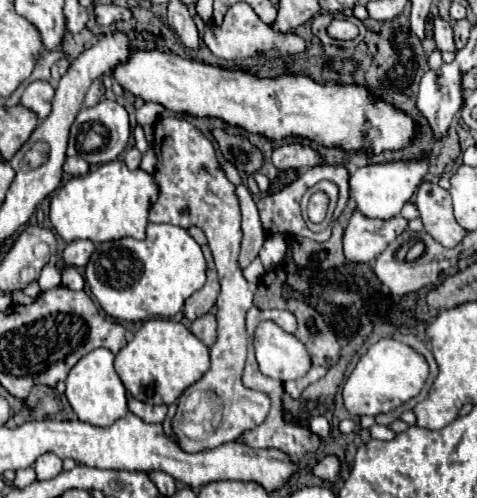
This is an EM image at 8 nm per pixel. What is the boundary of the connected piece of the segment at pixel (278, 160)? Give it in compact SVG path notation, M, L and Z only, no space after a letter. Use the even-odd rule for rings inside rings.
M282 144L278 148L274 148L272 152L272 164L278 168L278 170L290 170L290 168L296 168L296 170L302 170L302 168L312 168L316 164L320 164L324 158L312 150L310 146L304 146L304 144Z

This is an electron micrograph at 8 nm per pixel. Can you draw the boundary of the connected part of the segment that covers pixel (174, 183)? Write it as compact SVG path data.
M160 116L154 124L154 152L158 156L154 180L158 184L158 200L150 208L150 222L158 224L174 224L182 228L198 226L204 230L208 238L208 246L214 256L214 264L218 270L218 278L222 284L222 292L216 302L216 318L218 318L218 340L210 348L210 370L194 385L196 390L212 390L224 402L224 416L220 426L212 436L200 442L188 440L178 428L174 428L174 436L184 452L200 452L212 450L220 444L234 442L244 430L250 430L264 422L270 400L266 394L250 390L242 384L242 370L246 362L246 326L244 316L253 306L257 284L246 282L242 276L242 268L238 266L240 252L240 204L236 196L236 186L226 178L214 144L188 120L176 116Z

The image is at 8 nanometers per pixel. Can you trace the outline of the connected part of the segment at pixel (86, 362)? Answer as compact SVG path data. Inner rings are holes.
M96 348L80 358L66 378L66 398L76 416L92 426L108 426L124 416L128 412L126 388L114 370L114 354L106 348Z

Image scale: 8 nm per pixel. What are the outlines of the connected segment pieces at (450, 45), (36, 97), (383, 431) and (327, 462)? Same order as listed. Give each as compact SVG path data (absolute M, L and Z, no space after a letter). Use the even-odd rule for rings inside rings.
M436 18L436 20L434 20L434 40L436 40L436 48L438 48L438 50L456 52L452 28L450 28L450 24L444 22L442 18Z
M32 82L24 94L22 94L22 106L32 110L40 120L44 120L50 114L54 98L54 88L50 82Z
M380 424L370 426L368 432L370 432L370 436L376 438L376 440L392 440L392 438L394 438L394 432L392 432L390 428L386 428L386 426L380 426Z
M324 456L314 468L314 474L324 478L324 480L328 480L328 482L336 482L338 480L338 472L340 472L340 464L338 464L336 456Z

